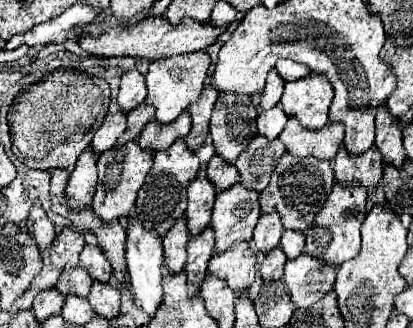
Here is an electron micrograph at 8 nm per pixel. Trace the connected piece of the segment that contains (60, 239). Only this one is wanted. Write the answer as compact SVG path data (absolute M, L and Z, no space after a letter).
M63 227L55 241L51 243L51 263L61 271L65 267L77 267L83 247L85 247L83 235L71 227Z

